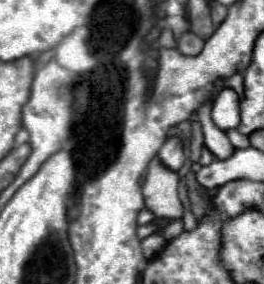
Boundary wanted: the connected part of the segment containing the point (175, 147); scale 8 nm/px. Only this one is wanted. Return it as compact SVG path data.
M168 137L168 139L164 141L164 145L160 147L160 151L158 151L158 159L160 159L166 167L178 171L178 169L182 167L182 163L184 163L182 141L180 141L178 137Z

